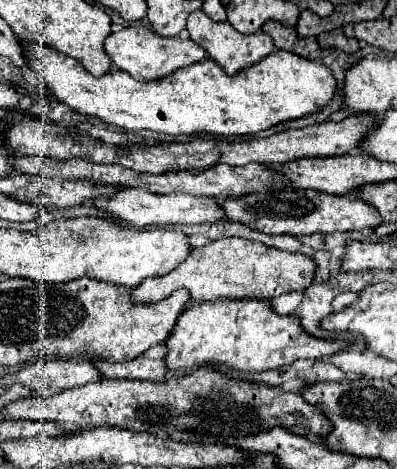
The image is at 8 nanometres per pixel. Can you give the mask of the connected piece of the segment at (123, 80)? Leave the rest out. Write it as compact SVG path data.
M21 42L23 56L27 58L27 66L35 72L35 76L51 90L51 94L69 106L75 112L97 116L99 120L107 124L115 124L125 130L153 130L153 132L165 132L165 134L215 134L215 136L241 136L241 134L255 134L265 128L271 128L279 122L303 118L307 114L313 114L321 110L335 92L335 80L331 76L331 70L323 66L321 62L301 58L287 50L275 50L263 60L255 62L253 66L239 70L237 74L225 74L213 60L197 62L189 68L181 68L173 72L171 76L159 78L159 80L147 80L139 82L133 80L127 72L107 72L101 78L91 76L81 68L81 64L55 48L47 48L35 42Z

